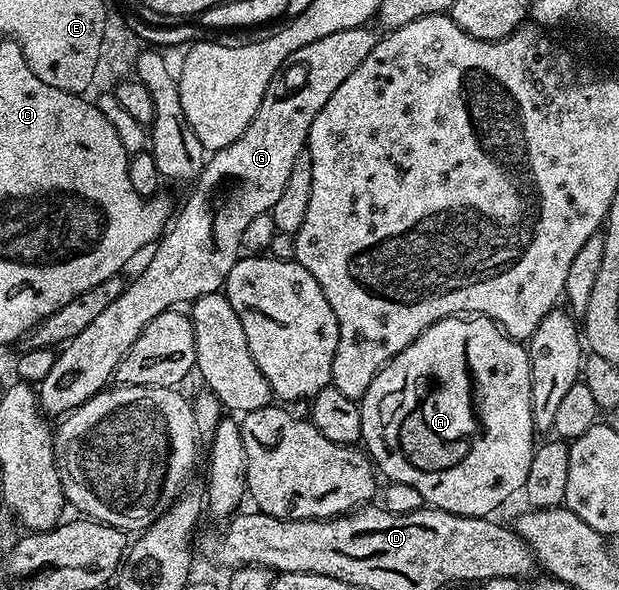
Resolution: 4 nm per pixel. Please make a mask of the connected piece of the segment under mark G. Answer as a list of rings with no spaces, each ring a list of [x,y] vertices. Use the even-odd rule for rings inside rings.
[[[366,25],[355,29],[339,29],[339,33],[319,37],[319,41],[311,41],[311,45],[303,45],[285,58],[284,65],[271,77],[259,101],[259,109],[255,109],[255,117],[251,117],[251,125],[247,125],[247,129],[243,129],[243,133],[231,141],[231,145],[216,148],[206,158],[205,167],[192,184],[194,187],[189,200],[182,205],[178,215],[176,212],[171,226],[157,240],[152,248],[153,256],[142,269],[141,276],[130,287],[128,284],[119,293],[119,297],[115,297],[115,301],[111,301],[111,305],[107,305],[107,309],[103,309],[103,313],[99,313],[99,317],[95,317],[95,321],[91,321],[91,325],[79,333],[79,337],[70,339],[56,352],[51,371],[36,388],[37,402],[46,416],[64,416],[83,405],[92,395],[105,390],[110,380],[116,376],[117,366],[133,347],[139,333],[143,333],[145,326],[159,317],[159,313],[181,305],[177,303],[192,304],[193,300],[224,288],[227,273],[231,273],[243,251],[240,243],[243,229],[254,217],[272,212],[275,201],[279,201],[287,185],[287,177],[291,169],[295,169],[299,153],[306,150],[311,121],[315,121],[315,117],[319,117],[319,109],[331,101],[331,93],[335,93],[335,89],[339,89],[339,85],[343,85],[343,81],[347,81],[347,77],[351,77],[359,65],[363,65],[367,53],[375,49],[379,35],[371,28]]]

